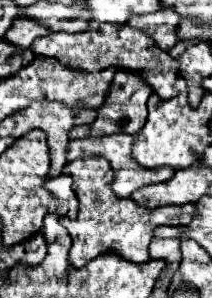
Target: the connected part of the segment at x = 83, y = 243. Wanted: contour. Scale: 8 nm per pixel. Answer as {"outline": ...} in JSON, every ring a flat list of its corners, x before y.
{"outline":[[103,157,71,161,63,167,63,173,73,177,73,187,81,203,77,219,61,219,63,227,73,237,73,249,69,253,69,261,73,267,83,267,105,251,115,251,133,263,145,263,149,261,149,243,157,225,179,225,181,215,183,225,187,225,195,215,195,205,167,205,159,209,147,209,143,205,137,205,133,199,115,197,111,189,111,177,115,177,115,173,111,173,111,165,107,165]]}

